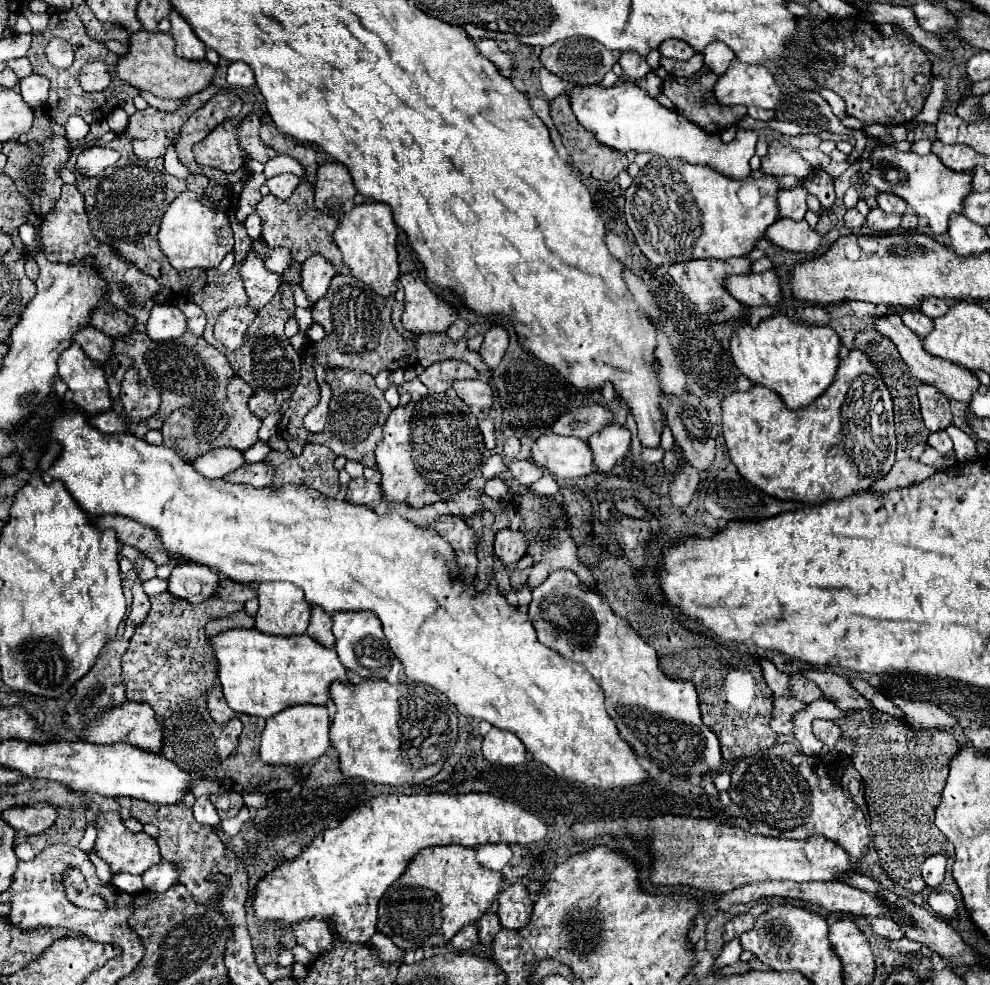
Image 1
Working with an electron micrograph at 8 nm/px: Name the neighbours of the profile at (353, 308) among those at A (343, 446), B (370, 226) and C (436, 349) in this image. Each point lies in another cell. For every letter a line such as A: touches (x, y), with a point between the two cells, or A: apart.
A: touches (361, 371)
B: touches (370, 287)
C: touches (415, 348)

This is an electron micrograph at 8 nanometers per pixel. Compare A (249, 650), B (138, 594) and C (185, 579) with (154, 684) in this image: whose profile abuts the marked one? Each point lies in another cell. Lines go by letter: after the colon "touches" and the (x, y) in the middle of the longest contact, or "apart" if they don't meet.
A: touches (214, 661)
B: touches (148, 612)
C: touches (181, 598)

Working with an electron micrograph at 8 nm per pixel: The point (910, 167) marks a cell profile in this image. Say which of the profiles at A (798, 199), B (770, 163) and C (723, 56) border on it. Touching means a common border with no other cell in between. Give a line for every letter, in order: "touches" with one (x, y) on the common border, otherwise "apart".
A: apart
B: apart
C: apart

